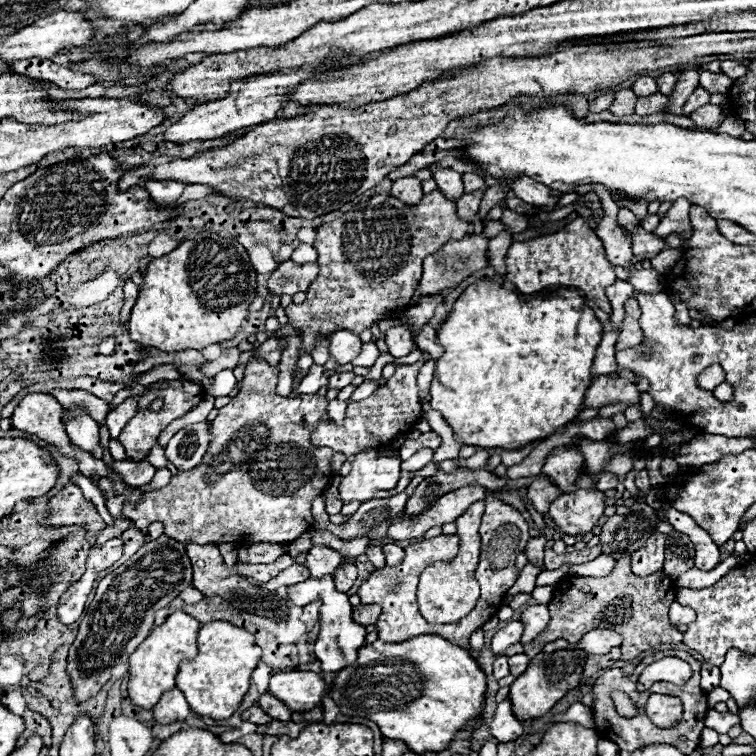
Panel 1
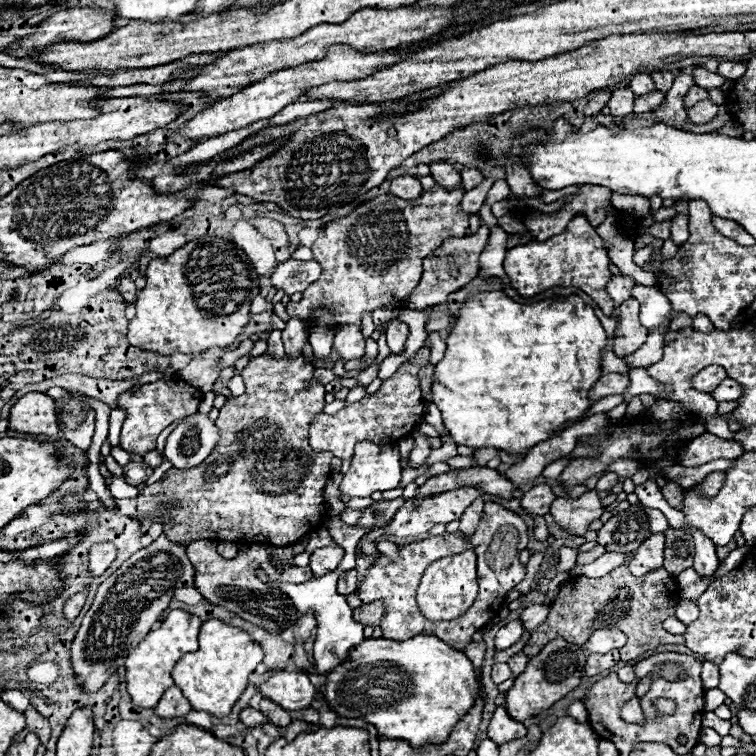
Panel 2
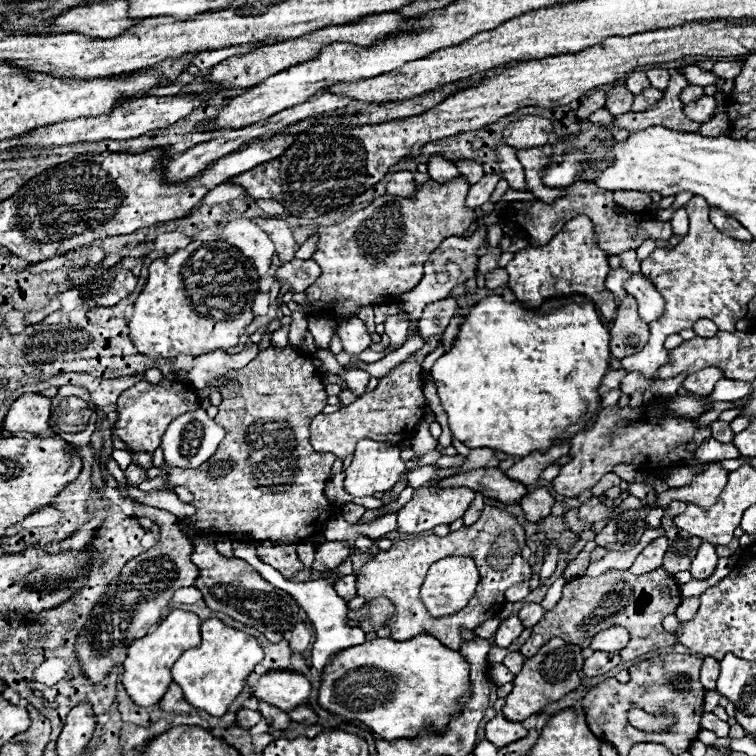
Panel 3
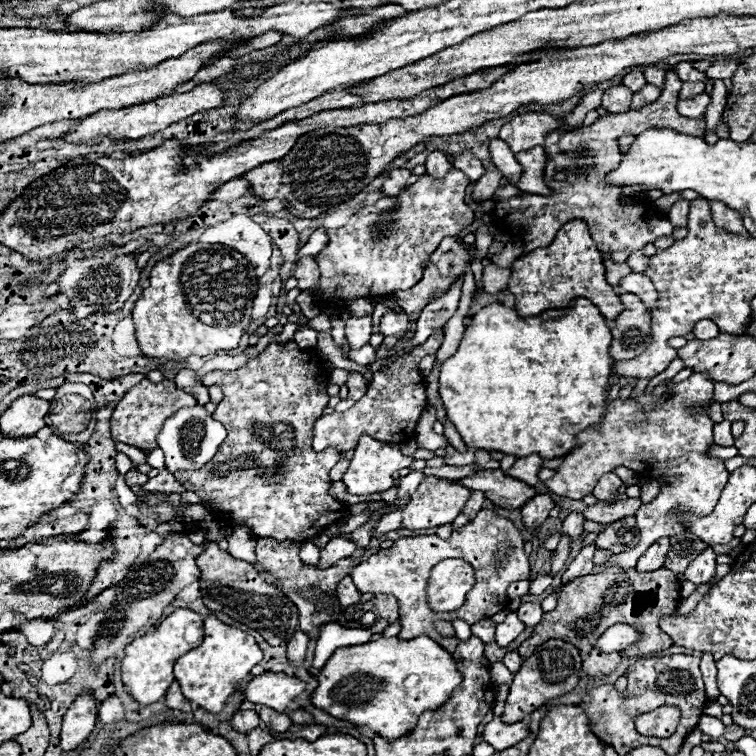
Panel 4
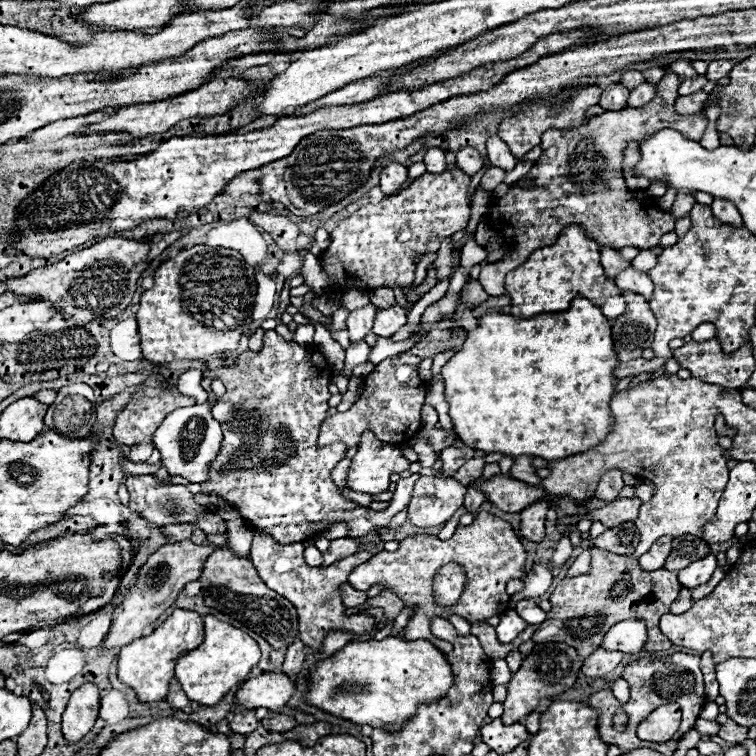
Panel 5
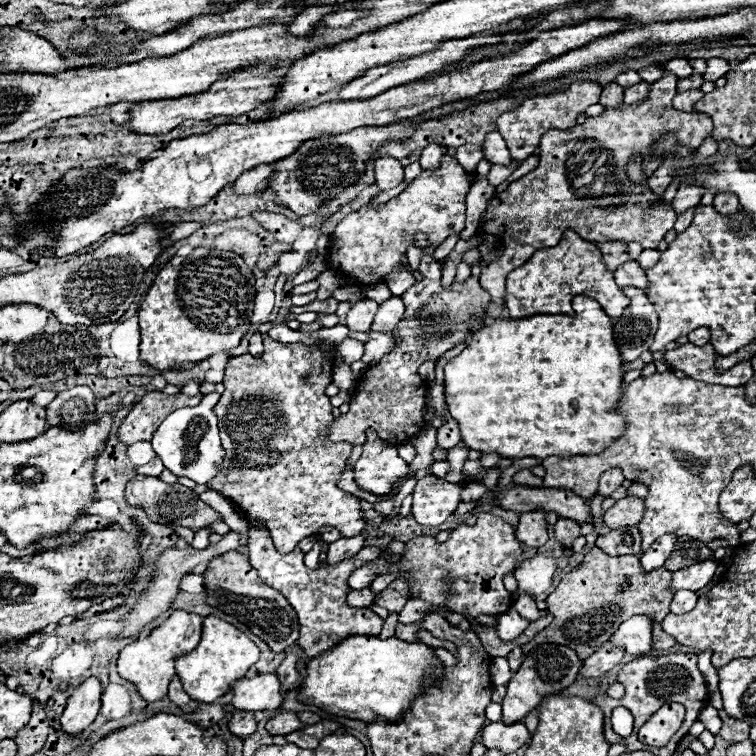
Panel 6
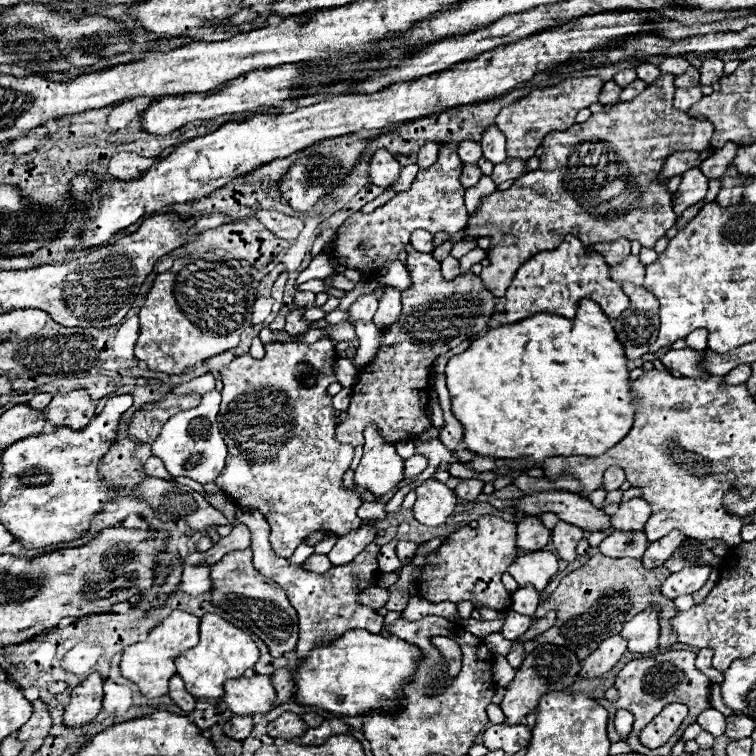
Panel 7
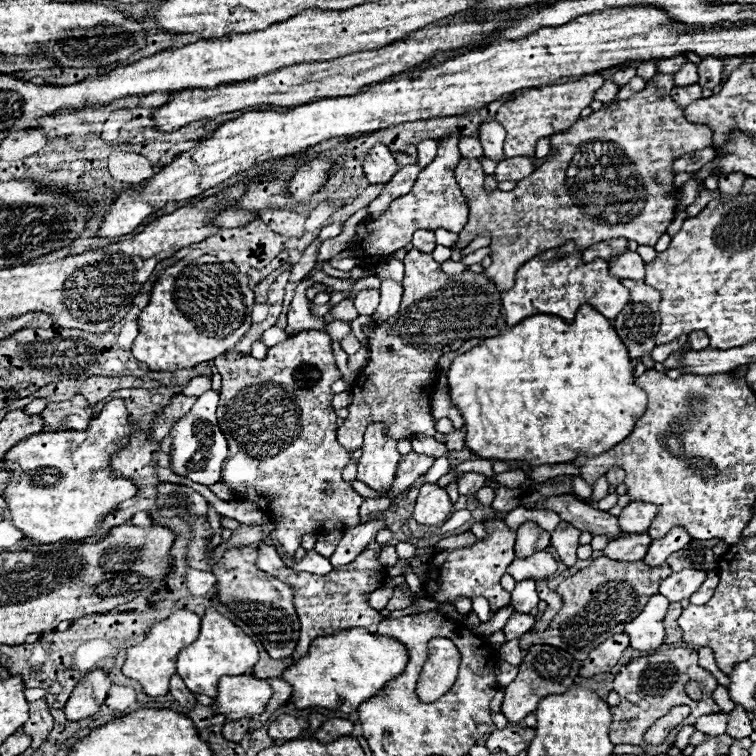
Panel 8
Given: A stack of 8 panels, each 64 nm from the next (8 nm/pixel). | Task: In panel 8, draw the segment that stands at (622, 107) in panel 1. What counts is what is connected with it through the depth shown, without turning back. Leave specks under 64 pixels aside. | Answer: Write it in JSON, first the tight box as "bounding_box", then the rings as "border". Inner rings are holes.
{"bounding_box":[596,80,620,104],"border":[[[606,80],[604,86],[600,88],[600,92],[596,92],[596,100],[604,102],[604,104],[606,104],[606,102],[612,102],[612,100],[616,98],[618,90],[620,90],[620,88],[616,88],[616,84],[612,84],[612,80]]]}

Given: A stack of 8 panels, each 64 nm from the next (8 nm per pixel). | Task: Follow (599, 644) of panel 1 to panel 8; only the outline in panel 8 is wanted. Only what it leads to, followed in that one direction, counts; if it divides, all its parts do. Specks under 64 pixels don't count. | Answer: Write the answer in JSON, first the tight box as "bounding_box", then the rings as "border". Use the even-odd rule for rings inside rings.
{"bounding_box":[624,596,668,650],"border":[[[652,596],[644,610],[626,624],[624,634],[630,636],[630,648],[634,650],[656,650],[664,640],[664,614],[668,608],[668,598]]]}

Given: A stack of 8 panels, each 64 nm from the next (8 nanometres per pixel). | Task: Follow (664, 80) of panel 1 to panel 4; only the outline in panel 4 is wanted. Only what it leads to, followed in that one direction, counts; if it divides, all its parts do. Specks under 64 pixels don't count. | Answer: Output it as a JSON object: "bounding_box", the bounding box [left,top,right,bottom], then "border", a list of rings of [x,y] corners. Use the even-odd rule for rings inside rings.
{"bounding_box":[644,68,666,88],"border":[[[648,68],[648,70],[644,72],[644,76],[646,76],[648,84],[654,84],[654,86],[662,88],[662,86],[664,86],[664,80],[666,80],[666,70],[656,70],[656,68]]]}

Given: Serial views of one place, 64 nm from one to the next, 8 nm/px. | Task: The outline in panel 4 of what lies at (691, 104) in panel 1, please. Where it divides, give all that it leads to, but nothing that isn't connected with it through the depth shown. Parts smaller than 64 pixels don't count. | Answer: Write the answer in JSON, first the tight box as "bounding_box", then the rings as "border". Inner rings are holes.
{"bounding_box":[680,82,704,100],"border":[[[684,82],[682,84],[682,90],[680,90],[680,98],[686,100],[686,98],[698,96],[702,92],[704,92],[704,82]]]}

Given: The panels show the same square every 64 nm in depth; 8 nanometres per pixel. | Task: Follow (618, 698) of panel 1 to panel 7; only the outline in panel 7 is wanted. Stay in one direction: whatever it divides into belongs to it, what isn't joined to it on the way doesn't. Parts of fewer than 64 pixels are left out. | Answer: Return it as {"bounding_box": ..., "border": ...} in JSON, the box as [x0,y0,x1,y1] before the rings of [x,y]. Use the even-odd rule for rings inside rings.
{"bounding_box":[640,703,688,748],"border":[[[673,703],[662,708],[662,712],[644,726],[640,732],[640,742],[648,748],[658,748],[668,742],[668,738],[678,730],[686,716],[688,708],[684,704]]]}

